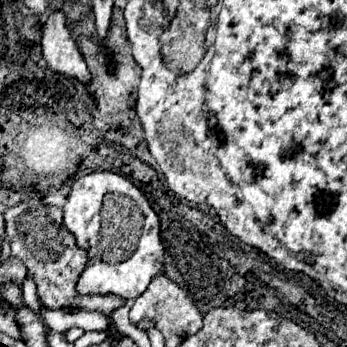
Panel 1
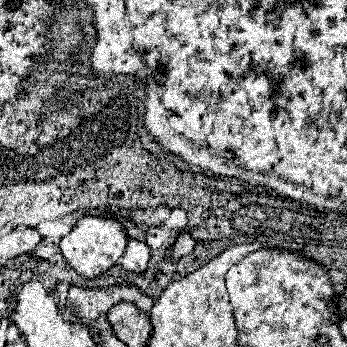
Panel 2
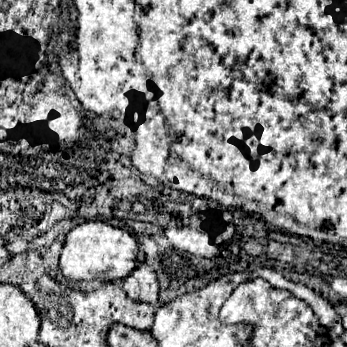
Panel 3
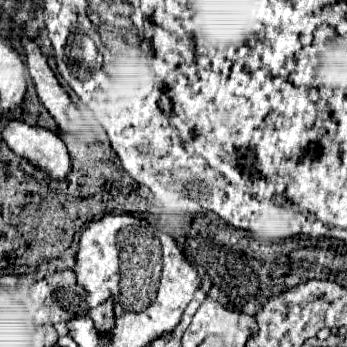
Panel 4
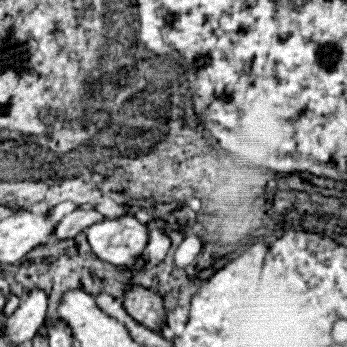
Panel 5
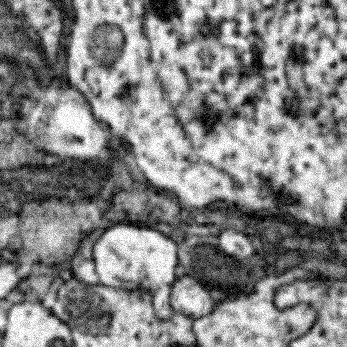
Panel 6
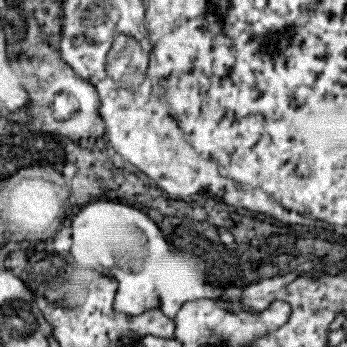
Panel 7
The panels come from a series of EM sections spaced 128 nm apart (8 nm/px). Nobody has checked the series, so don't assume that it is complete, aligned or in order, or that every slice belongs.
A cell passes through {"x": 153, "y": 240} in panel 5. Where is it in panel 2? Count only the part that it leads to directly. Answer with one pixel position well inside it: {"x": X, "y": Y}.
{"x": 136, "y": 260}

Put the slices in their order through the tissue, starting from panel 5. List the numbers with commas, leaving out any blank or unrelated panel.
5, 2, 3, 6, 7, 1, 4

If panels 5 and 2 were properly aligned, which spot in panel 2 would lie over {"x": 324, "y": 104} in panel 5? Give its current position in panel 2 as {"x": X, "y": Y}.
{"x": 298, "y": 110}

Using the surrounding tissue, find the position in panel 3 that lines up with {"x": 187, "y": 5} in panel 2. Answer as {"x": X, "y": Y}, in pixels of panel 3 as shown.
{"x": 202, "y": 23}

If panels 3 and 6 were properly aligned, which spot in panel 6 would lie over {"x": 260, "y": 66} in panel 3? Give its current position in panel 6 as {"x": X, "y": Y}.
{"x": 276, "y": 56}

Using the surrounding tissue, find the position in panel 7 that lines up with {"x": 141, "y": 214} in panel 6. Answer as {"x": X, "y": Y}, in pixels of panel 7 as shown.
{"x": 127, "y": 190}

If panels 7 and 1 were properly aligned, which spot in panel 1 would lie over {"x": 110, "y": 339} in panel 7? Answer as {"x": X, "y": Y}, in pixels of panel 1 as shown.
{"x": 74, "y": 302}

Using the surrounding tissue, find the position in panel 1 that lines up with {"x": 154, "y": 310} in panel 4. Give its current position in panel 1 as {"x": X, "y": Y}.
{"x": 112, "y": 282}

